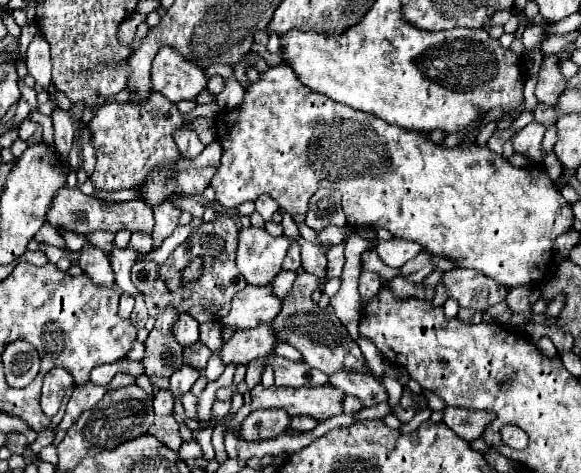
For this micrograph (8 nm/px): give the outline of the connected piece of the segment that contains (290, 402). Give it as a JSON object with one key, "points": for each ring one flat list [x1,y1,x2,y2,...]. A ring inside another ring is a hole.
{"points":[[257,384,251,390,251,410,265,410,265,408,283,408,289,416,311,416,317,422,329,420,343,412,341,402,343,392,335,386,315,386,315,388,265,388]]}

